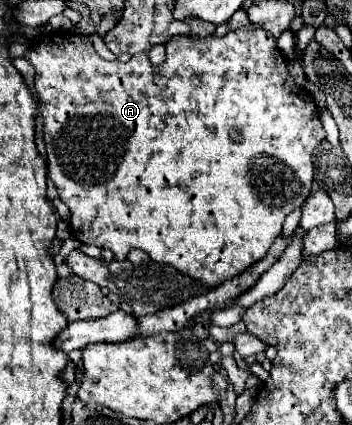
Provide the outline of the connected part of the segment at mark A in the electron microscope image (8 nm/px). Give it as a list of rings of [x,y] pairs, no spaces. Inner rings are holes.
[[[238,28],[230,30],[226,36],[208,36],[208,38],[190,38],[190,36],[172,36],[166,42],[166,60],[162,66],[154,66],[148,58],[148,52],[140,52],[130,58],[130,62],[108,62],[102,60],[88,36],[53,32],[44,38],[31,42],[26,58],[34,64],[34,90],[40,98],[42,112],[42,132],[46,142],[46,164],[48,178],[56,184],[60,200],[70,208],[70,226],[72,236],[82,244],[94,244],[98,248],[110,248],[116,260],[124,260],[126,254],[134,248],[144,250],[152,260],[160,264],[170,264],[176,270],[194,276],[208,286],[218,286],[224,280],[240,274],[250,264],[260,260],[274,238],[282,232],[282,224],[286,218],[286,210],[300,208],[314,182],[314,162],[312,152],[326,138],[324,126],[318,118],[316,104],[312,96],[294,84],[286,70],[286,62],[282,52],[276,46],[276,40],[268,36],[262,28]]]

